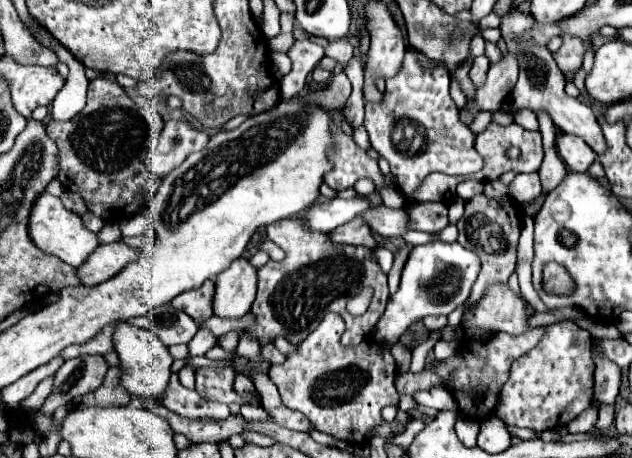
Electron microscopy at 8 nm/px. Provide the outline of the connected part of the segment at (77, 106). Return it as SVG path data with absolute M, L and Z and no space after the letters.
M42 29L38 35L34 35L44 47L52 49L56 53L56 57L60 61L64 61L70 69L68 73L68 79L62 87L62 91L56 95L54 103L52 103L52 117L56 121L66 121L70 119L72 115L80 113L86 105L86 89L88 89L88 79L84 75L84 65L80 61L74 59L74 55L64 47L60 45L46 29Z

